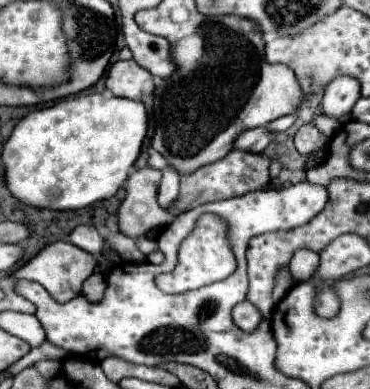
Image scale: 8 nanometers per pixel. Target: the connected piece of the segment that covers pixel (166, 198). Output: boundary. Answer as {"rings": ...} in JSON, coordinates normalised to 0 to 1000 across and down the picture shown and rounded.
{"rings":[[[451,429],[441,440],[441,465],[430,481],[430,527],[441,537],[457,537],[457,527],[473,517],[484,496],[484,445],[468,440],[468,429]]]}

